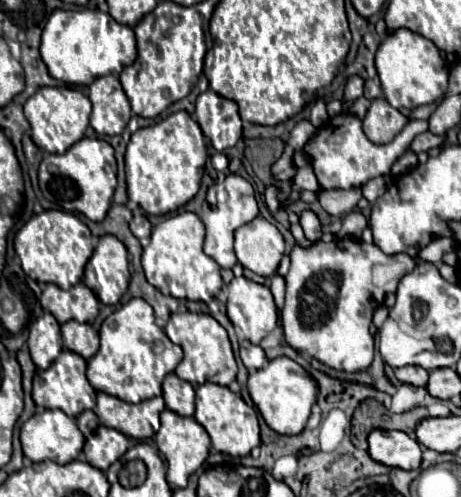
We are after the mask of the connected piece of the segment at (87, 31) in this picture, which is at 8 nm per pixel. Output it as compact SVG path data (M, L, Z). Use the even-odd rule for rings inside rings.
M90 8L56 10L44 26L40 54L56 80L88 86L94 78L120 74L124 66L132 64L136 60L136 38L130 26L118 24L108 12Z

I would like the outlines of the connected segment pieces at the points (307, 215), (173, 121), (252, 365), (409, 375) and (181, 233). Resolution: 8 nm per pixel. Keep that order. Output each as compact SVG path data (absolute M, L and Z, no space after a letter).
M304 210L304 212L300 214L300 226L304 228L306 238L310 238L312 242L318 242L318 240L320 240L320 234L322 234L322 230L320 230L320 220L318 220L318 216L316 216L312 210Z
M176 112L156 126L132 134L124 156L127 194L146 214L166 214L196 196L208 152L204 134L188 112Z
M248 340L240 342L240 358L248 370L256 370L256 368L262 368L266 364L264 350Z
M402 366L400 370L394 370L394 374L404 384L412 384L412 386L428 384L428 370L424 370L422 366Z
M180 212L152 228L150 244L144 248L142 266L146 280L162 294L186 300L210 302L222 288L220 266L204 254L204 224L194 212Z

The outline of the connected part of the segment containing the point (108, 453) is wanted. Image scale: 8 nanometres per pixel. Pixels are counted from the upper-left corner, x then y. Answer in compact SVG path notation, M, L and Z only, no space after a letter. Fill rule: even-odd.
M100 424L94 430L94 434L86 438L84 458L86 462L104 472L112 462L116 462L128 450L128 446L130 442L122 432Z

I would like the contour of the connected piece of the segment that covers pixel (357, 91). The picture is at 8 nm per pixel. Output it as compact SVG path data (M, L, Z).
M362 76L348 78L346 90L344 90L344 110L350 108L350 102L354 102L356 98L362 96L362 90L364 90L364 78Z

